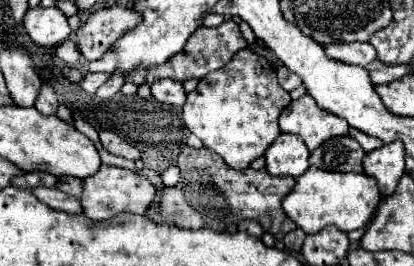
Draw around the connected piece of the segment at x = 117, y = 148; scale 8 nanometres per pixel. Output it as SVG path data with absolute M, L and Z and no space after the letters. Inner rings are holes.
M105 130L105 132L99 134L99 140L101 140L103 148L107 152L115 154L115 156L123 156L123 158L131 158L131 160L137 160L139 158L139 150L133 144L129 144L127 140L123 140L121 136L117 136L115 132Z

